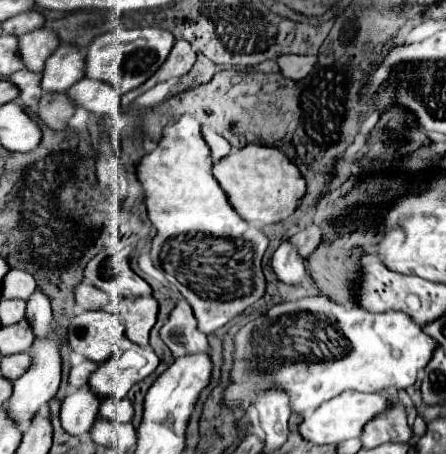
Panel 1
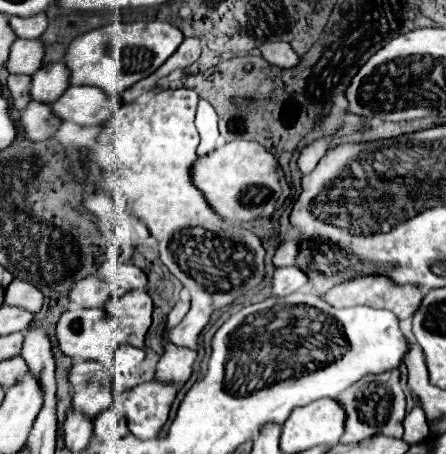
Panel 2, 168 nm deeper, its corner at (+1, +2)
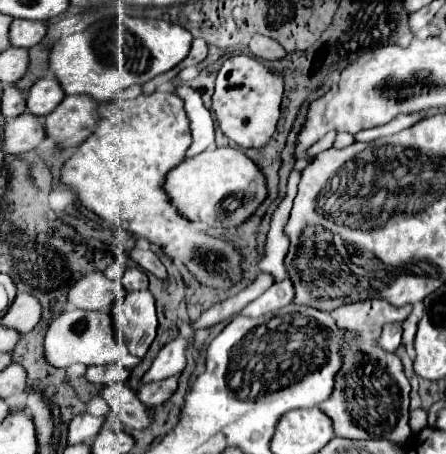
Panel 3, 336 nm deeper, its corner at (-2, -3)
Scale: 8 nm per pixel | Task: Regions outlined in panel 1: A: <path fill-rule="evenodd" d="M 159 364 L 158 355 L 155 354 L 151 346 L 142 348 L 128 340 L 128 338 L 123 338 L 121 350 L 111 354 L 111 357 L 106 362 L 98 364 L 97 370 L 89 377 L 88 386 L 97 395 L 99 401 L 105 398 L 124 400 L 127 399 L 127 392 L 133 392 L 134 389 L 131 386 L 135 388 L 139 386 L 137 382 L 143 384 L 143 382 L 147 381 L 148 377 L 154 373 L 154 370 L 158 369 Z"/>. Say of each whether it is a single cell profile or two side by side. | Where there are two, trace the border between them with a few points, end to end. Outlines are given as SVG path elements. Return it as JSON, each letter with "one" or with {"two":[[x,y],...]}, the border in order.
{"A":"one"}

